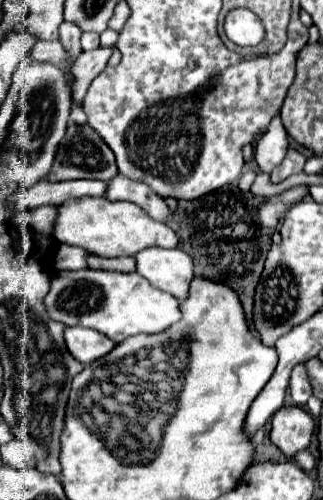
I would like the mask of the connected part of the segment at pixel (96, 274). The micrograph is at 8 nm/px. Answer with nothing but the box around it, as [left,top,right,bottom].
[43,269,181,343]

